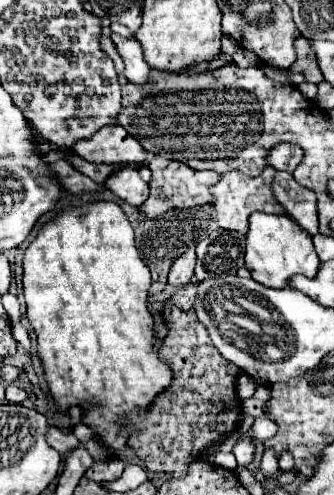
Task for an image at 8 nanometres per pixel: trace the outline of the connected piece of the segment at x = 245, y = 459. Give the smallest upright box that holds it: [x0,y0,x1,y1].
[233,433,255,467]

